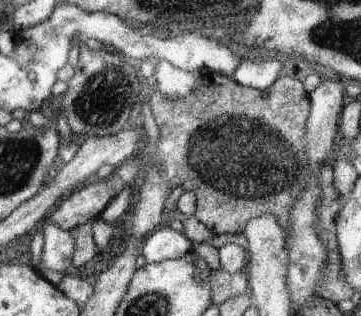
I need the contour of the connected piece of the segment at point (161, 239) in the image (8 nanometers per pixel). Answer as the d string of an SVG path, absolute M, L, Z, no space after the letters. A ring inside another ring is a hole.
M157 228L154 234L143 244L142 256L147 263L157 263L161 260L179 259L193 253L193 244L184 232L177 232L173 228Z

